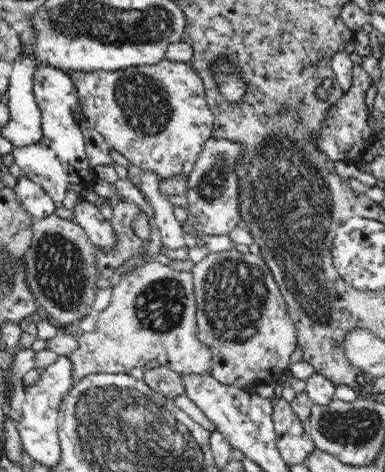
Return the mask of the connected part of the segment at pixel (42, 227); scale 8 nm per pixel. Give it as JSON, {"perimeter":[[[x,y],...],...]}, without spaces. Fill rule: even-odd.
{"perimeter":[[[52,214],[45,218],[34,220],[33,241],[25,252],[26,284],[32,291],[40,306],[40,316],[52,319],[61,326],[78,324],[84,316],[92,311],[92,305],[98,292],[98,269],[96,269],[96,246],[89,240],[86,232],[74,221],[63,220]]]}

